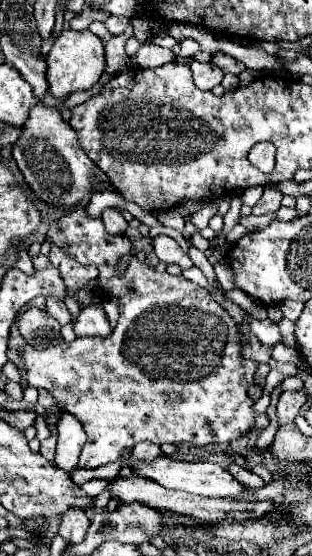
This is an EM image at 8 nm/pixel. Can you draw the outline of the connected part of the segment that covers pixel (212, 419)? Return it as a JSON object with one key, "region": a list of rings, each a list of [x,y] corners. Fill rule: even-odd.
{"region":[[[77,207],[73,211],[67,211],[63,213],[57,221],[53,221],[47,229],[47,241],[49,243],[55,243],[59,249],[63,249],[71,259],[75,259],[77,263],[81,265],[95,265],[99,269],[99,277],[93,281],[93,289],[97,289],[97,293],[101,293],[105,299],[117,299],[119,303],[119,323],[117,327],[113,329],[113,333],[109,337],[89,337],[89,339],[75,339],[71,343],[61,343],[57,347],[49,347],[49,349],[43,349],[43,351],[37,351],[37,349],[31,349],[31,347],[25,347],[21,351],[21,357],[23,357],[23,363],[25,363],[25,369],[27,369],[27,381],[31,387],[37,387],[37,389],[47,389],[55,399],[57,399],[57,405],[61,411],[67,411],[71,415],[75,415],[85,433],[87,433],[87,443],[79,455],[79,467],[83,469],[95,469],[95,467],[101,467],[101,465],[107,465],[107,463],[113,463],[121,457],[121,451],[123,447],[133,447],[135,443],[139,441],[151,441],[155,445],[163,445],[163,443],[177,443],[177,441],[187,441],[191,445],[197,445],[197,447],[205,447],[209,443],[229,443],[229,441],[235,441],[239,439],[241,435],[249,433],[251,427],[255,425],[255,415],[257,411],[253,409],[253,399],[249,397],[247,389],[253,385],[253,377],[255,377],[255,371],[257,371],[257,363],[255,361],[249,361],[245,357],[241,357],[241,335],[239,335],[239,325],[235,323],[235,319],[213,299],[213,295],[199,287],[197,283],[185,279],[183,275],[169,275],[169,273],[157,273],[155,267],[151,267],[147,261],[139,261],[135,255],[127,267],[127,273],[125,275],[117,275],[115,273],[115,265],[117,265],[117,259],[131,253],[131,239],[125,237],[125,235],[111,235],[105,231],[105,225],[103,225],[103,219],[101,217],[91,217],[87,213],[85,207]]]}

